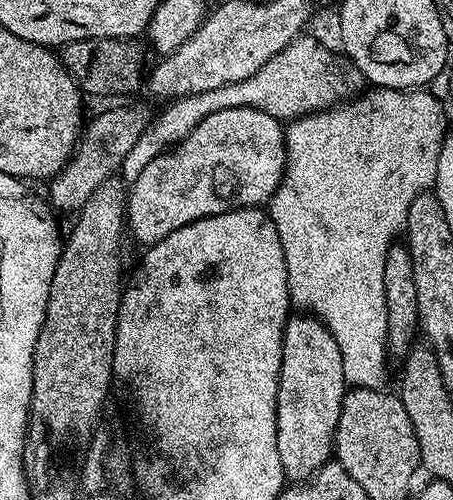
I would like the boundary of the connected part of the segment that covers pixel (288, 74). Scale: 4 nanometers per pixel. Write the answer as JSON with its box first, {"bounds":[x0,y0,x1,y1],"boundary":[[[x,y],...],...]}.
{"bounds":[119,35,354,183],"boundary":[[[302,35],[295,38],[279,55],[267,59],[251,79],[243,79],[239,83],[231,83],[227,87],[215,87],[215,91],[203,91],[199,95],[178,97],[164,106],[161,114],[152,118],[144,135],[127,151],[127,159],[123,159],[119,170],[126,182],[132,183],[137,174],[151,163],[159,154],[166,152],[184,139],[188,133],[207,115],[215,115],[215,111],[223,111],[240,105],[250,105],[252,109],[267,111],[267,115],[278,119],[305,117],[309,113],[319,113],[323,109],[332,109],[334,105],[344,102],[354,92],[352,72],[345,73],[337,57],[325,45],[320,45],[313,37]]]}

